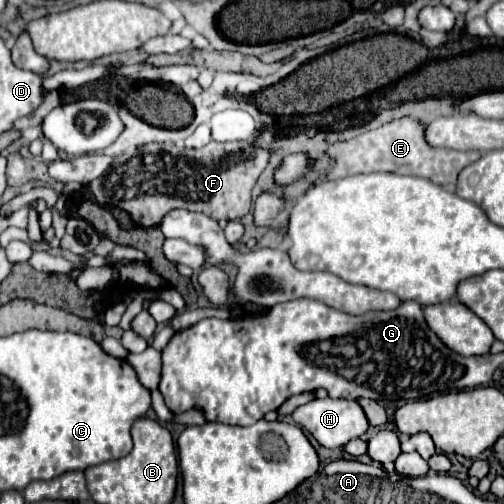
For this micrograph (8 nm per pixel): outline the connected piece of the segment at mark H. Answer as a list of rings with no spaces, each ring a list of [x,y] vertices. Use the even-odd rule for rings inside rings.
[[[331,397],[313,399],[313,401],[297,407],[291,417],[297,425],[305,427],[323,447],[329,447],[329,449],[343,447],[351,439],[365,435],[365,431],[369,427],[361,405],[357,401],[349,401],[349,399],[331,399]]]

